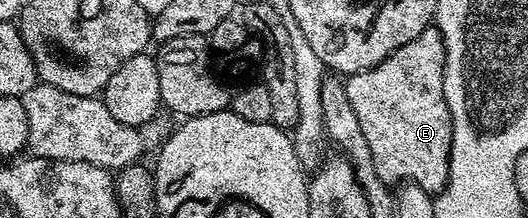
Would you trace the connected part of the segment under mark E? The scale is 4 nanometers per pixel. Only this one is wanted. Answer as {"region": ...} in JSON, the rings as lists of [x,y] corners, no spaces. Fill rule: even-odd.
{"region":[[[431,27],[420,31],[412,43],[404,43],[388,59],[384,59],[376,67],[365,69],[359,73],[349,74],[345,78],[344,84],[348,91],[348,103],[352,103],[352,111],[356,111],[356,120],[360,122],[360,131],[364,131],[364,139],[368,142],[368,148],[372,151],[372,163],[376,163],[376,175],[385,185],[391,187],[401,186],[403,183],[419,185],[425,193],[437,195],[448,183],[448,167],[450,166],[450,148],[452,147],[452,115],[448,111],[448,103],[444,99],[444,67],[446,66],[446,52],[444,51],[444,39],[437,27]]]}

